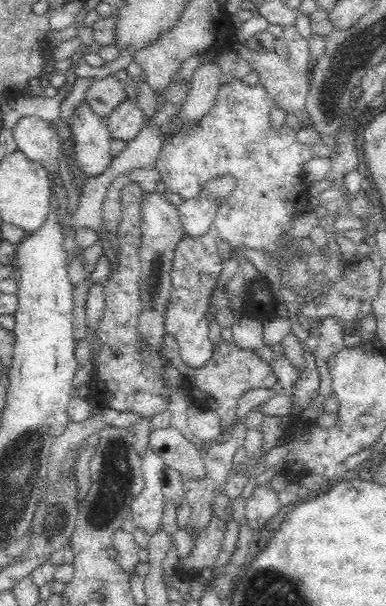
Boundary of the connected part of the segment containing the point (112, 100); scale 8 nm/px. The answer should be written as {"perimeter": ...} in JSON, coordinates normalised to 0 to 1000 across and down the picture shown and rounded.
{"perimeter":[[[293,122],[249,132],[215,153],[215,167],[264,196],[272,196],[275,190],[285,190],[295,183],[295,177],[306,177],[321,163],[329,163],[321,145]]]}

